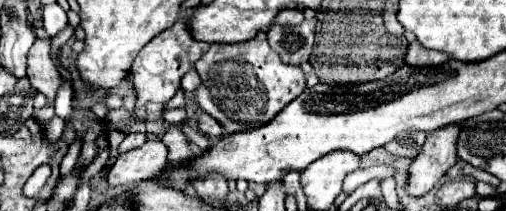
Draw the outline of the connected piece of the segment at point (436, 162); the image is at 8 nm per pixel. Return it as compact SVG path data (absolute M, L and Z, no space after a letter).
M452 123L448 127L440 127L428 133L428 139L410 165L410 181L406 191L410 195L428 193L446 171L458 161L456 159L456 133L460 135L460 127L464 123Z

